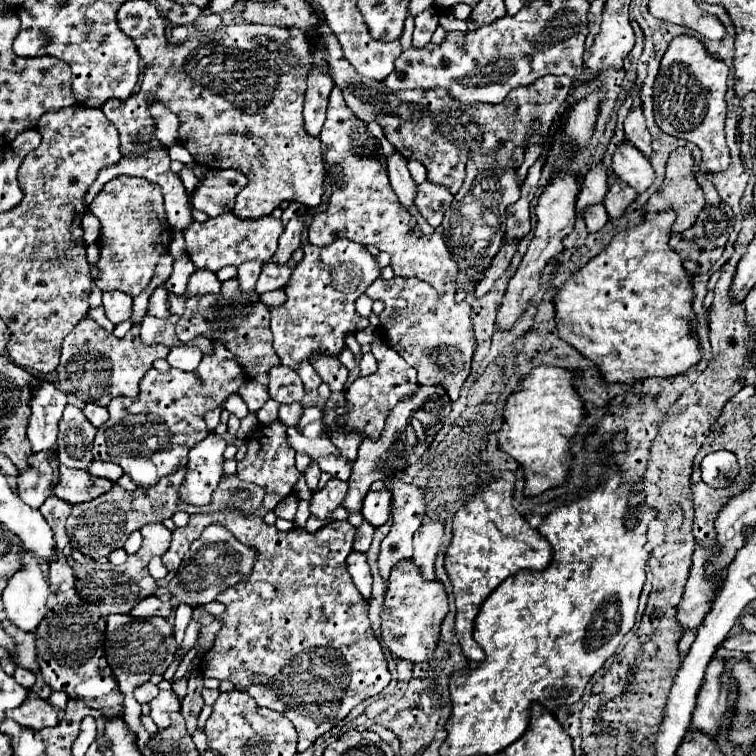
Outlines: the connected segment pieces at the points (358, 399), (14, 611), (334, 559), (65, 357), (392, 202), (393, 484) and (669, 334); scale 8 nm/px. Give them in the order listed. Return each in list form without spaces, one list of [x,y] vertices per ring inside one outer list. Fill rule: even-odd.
[[[374,341],[372,343],[372,355],[378,359],[378,371],[368,377],[358,377],[348,389],[346,389],[346,401],[348,409],[340,409],[340,413],[348,413],[348,425],[360,429],[364,437],[380,437],[380,431],[384,429],[384,421],[390,413],[390,409],[400,401],[404,395],[412,395],[416,391],[416,369],[412,369],[392,347]]]
[[[22,547],[18,555],[22,567],[8,579],[8,585],[2,591],[4,611],[16,627],[34,631],[46,615],[48,583],[42,575],[38,557],[30,549]]]
[[[276,421],[276,423],[272,423],[272,425],[258,425],[258,429],[248,437],[248,453],[246,453],[246,457],[238,463],[238,477],[240,477],[242,481],[250,481],[250,483],[256,483],[256,485],[264,487],[264,491],[266,491],[264,501],[262,501],[262,509],[264,509],[264,511],[256,511],[252,519],[232,519],[232,513],[196,513],[196,515],[190,515],[190,521],[188,521],[188,525],[184,527],[184,531],[174,531],[172,545],[170,545],[170,549],[162,555],[162,563],[166,565],[168,571],[174,573],[174,571],[178,569],[180,561],[184,559],[184,555],[188,553],[190,543],[192,543],[194,539],[198,539],[208,525],[224,525],[224,527],[226,527],[232,535],[236,535],[244,545],[254,547],[254,549],[260,553],[260,557],[258,557],[253,567],[252,575],[248,577],[248,581],[240,581],[240,585],[232,585],[232,587],[228,587],[224,593],[220,593],[220,597],[216,597],[216,601],[220,601],[220,603],[226,605],[226,611],[220,615],[220,619],[224,621],[224,627],[218,631],[212,649],[202,655],[200,669],[202,669],[202,675],[204,675],[204,677],[214,677],[214,679],[228,679],[228,681],[232,681],[238,691],[244,691],[244,693],[252,695],[252,699],[254,699],[260,707],[268,707],[268,709],[274,709],[274,711],[286,715],[286,717],[294,723],[294,727],[296,727],[296,731],[298,731],[298,751],[302,753],[302,751],[306,751],[320,735],[324,735],[324,733],[330,731],[334,725],[338,725],[358,703],[362,703],[364,699],[368,699],[368,697],[372,697],[372,695],[378,695],[378,693],[390,683],[392,677],[390,677],[390,673],[388,673],[386,657],[384,657],[384,653],[382,653],[382,647],[380,647],[378,639],[374,637],[372,627],[370,627],[370,621],[368,621],[368,603],[366,603],[366,599],[358,593],[358,589],[356,589],[350,573],[346,571],[346,557],[348,557],[350,551],[352,551],[352,541],[354,541],[354,531],[356,531],[356,529],[354,529],[348,521],[332,521],[332,523],[324,525],[322,529],[318,529],[314,535],[308,535],[304,529],[302,529],[302,531],[286,531],[286,533],[284,533],[284,531],[278,531],[276,527],[266,525],[264,519],[262,519],[262,517],[264,517],[268,511],[272,511],[288,493],[294,491],[294,485],[296,485],[296,481],[300,479],[300,471],[296,469],[296,463],[294,463],[294,453],[292,453],[292,449],[288,449],[288,441],[286,441],[286,437],[284,437],[284,425],[282,425],[280,421]]]
[[[84,317],[62,341],[62,357],[56,367],[58,389],[84,403],[96,403],[102,407],[120,395],[136,397],[144,373],[152,367],[154,359],[166,357],[168,351],[170,349],[164,345],[144,345],[138,337],[138,327],[134,327],[124,339],[116,339],[114,335],[106,335],[96,321]]]
[[[338,85],[330,91],[328,117],[320,133],[322,157],[326,175],[332,175],[332,167],[340,167],[336,183],[332,185],[332,195],[324,201],[326,209],[316,213],[310,225],[312,245],[330,245],[332,241],[344,237],[360,245],[374,245],[378,251],[390,253],[390,267],[398,277],[416,277],[430,283],[440,295],[444,295],[446,281],[458,277],[456,265],[446,249],[442,233],[424,235],[416,219],[400,205],[388,171],[382,165],[382,155],[378,145],[372,145],[372,137],[366,133],[366,123],[360,121],[346,105]]]
[[[386,479],[390,481],[390,491],[394,495],[394,509],[392,509],[392,527],[390,533],[384,537],[382,545],[380,545],[380,555],[378,555],[378,567],[384,579],[388,579],[390,569],[404,557],[412,555],[412,535],[416,533],[416,529],[422,525],[422,517],[426,511],[426,491],[422,487],[416,485],[406,485],[400,479]]]
[[[668,209],[632,229],[626,229],[624,233],[618,233],[608,247],[590,259],[586,267],[576,271],[554,297],[556,327],[560,329],[560,337],[592,359],[610,383],[680,375],[702,359],[696,335],[696,315],[692,309],[692,275],[684,269],[680,253],[668,245],[674,221],[676,213]]]

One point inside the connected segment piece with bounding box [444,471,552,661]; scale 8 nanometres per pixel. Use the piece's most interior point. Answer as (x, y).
(491, 541)

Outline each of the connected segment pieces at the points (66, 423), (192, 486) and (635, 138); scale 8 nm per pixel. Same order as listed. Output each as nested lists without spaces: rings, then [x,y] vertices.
[[[66,405],[58,423],[58,457],[60,463],[72,469],[84,469],[92,461],[92,441],[96,427],[74,405]]]
[[[210,431],[206,439],[192,447],[192,453],[188,455],[190,461],[186,465],[186,479],[180,487],[180,497],[184,501],[192,505],[210,503],[210,495],[222,477],[224,449],[226,439],[214,431]]]
[[[636,107],[628,113],[626,121],[624,121],[624,133],[628,137],[628,143],[632,143],[636,149],[640,149],[644,153],[644,157],[652,157],[652,141],[650,141],[650,133],[642,115],[642,109]]]

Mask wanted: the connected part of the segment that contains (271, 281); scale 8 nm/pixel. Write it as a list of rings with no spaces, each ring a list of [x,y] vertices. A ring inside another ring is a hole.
[[[296,249],[294,255],[290,257],[290,261],[284,263],[284,265],[266,263],[262,267],[260,277],[258,277],[256,293],[264,293],[264,291],[272,291],[272,289],[282,289],[288,283],[288,277],[292,275],[292,269],[298,265],[300,257],[304,257],[304,253],[302,253],[302,249]]]

